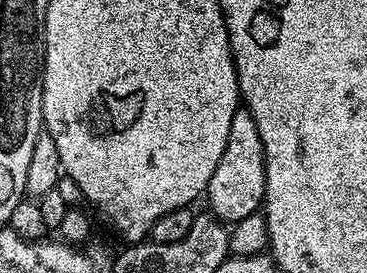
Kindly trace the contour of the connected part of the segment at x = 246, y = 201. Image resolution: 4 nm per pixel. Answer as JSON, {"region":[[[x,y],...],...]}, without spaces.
{"region":[[[240,108],[232,116],[228,144],[224,144],[220,164],[216,164],[216,172],[212,172],[212,180],[208,180],[204,202],[210,205],[207,207],[214,217],[219,218],[221,222],[233,224],[244,220],[244,216],[259,213],[263,209],[265,197],[264,144],[260,144],[260,130],[256,128],[256,120],[252,120],[249,110]]]}

